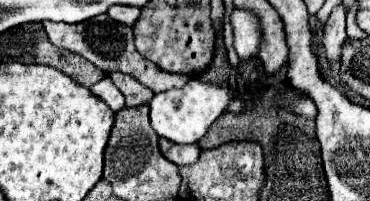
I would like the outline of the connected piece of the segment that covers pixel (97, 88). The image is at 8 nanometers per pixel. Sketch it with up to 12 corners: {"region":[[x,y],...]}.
{"region":[[110,76],[90,88],[114,112],[122,110],[124,94],[112,84]]}

